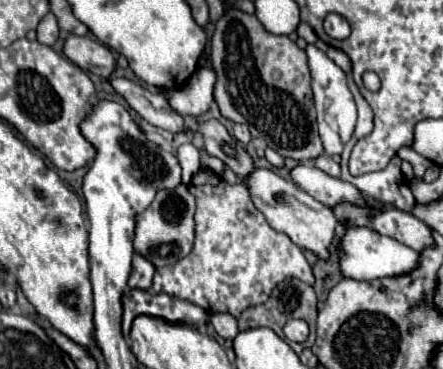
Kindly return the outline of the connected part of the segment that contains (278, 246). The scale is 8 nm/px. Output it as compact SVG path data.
M201 169L193 175L189 191L197 199L195 211L195 247L171 267L159 267L153 277L153 293L167 293L195 303L207 313L229 313L239 317L243 309L261 305L271 297L273 287L287 277L297 277L313 285L311 265L303 251L285 235L267 225L267 219L255 209L247 185L227 183L219 175Z

